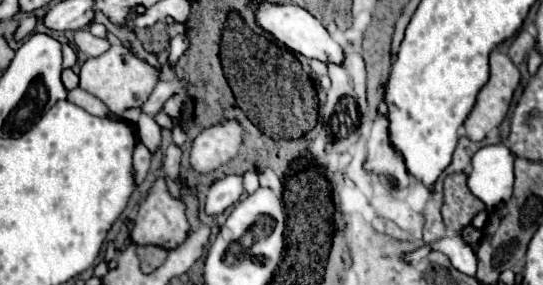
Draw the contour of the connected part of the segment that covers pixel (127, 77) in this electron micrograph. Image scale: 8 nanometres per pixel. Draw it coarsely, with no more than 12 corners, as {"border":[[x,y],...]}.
{"border":[[105,25],[111,49],[83,63],[79,87],[113,115],[141,107],[159,71]]}

